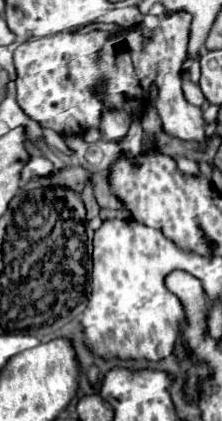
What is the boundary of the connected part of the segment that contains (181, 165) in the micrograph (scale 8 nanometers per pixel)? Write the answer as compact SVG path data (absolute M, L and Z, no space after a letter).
M175 157L175 163L177 163L177 169L183 175L189 175L189 177L199 177L201 175L199 161L193 161L193 159L187 159L187 157Z

